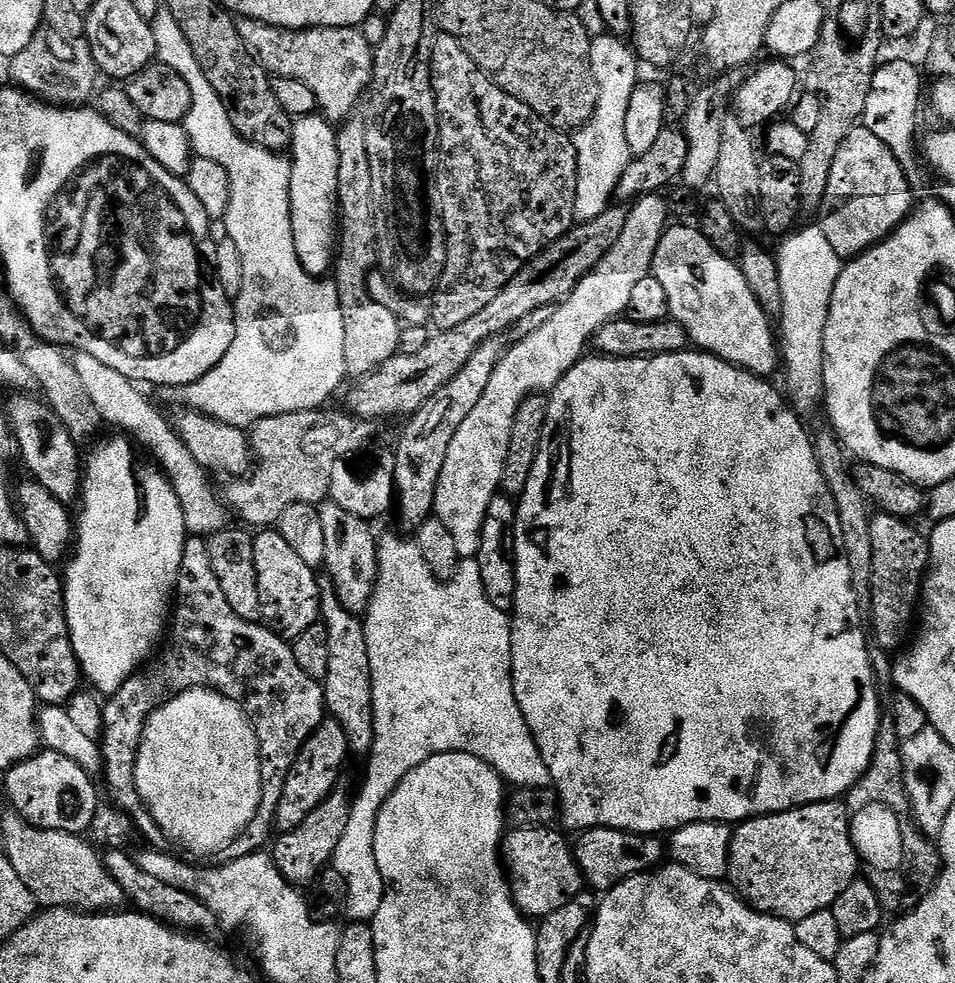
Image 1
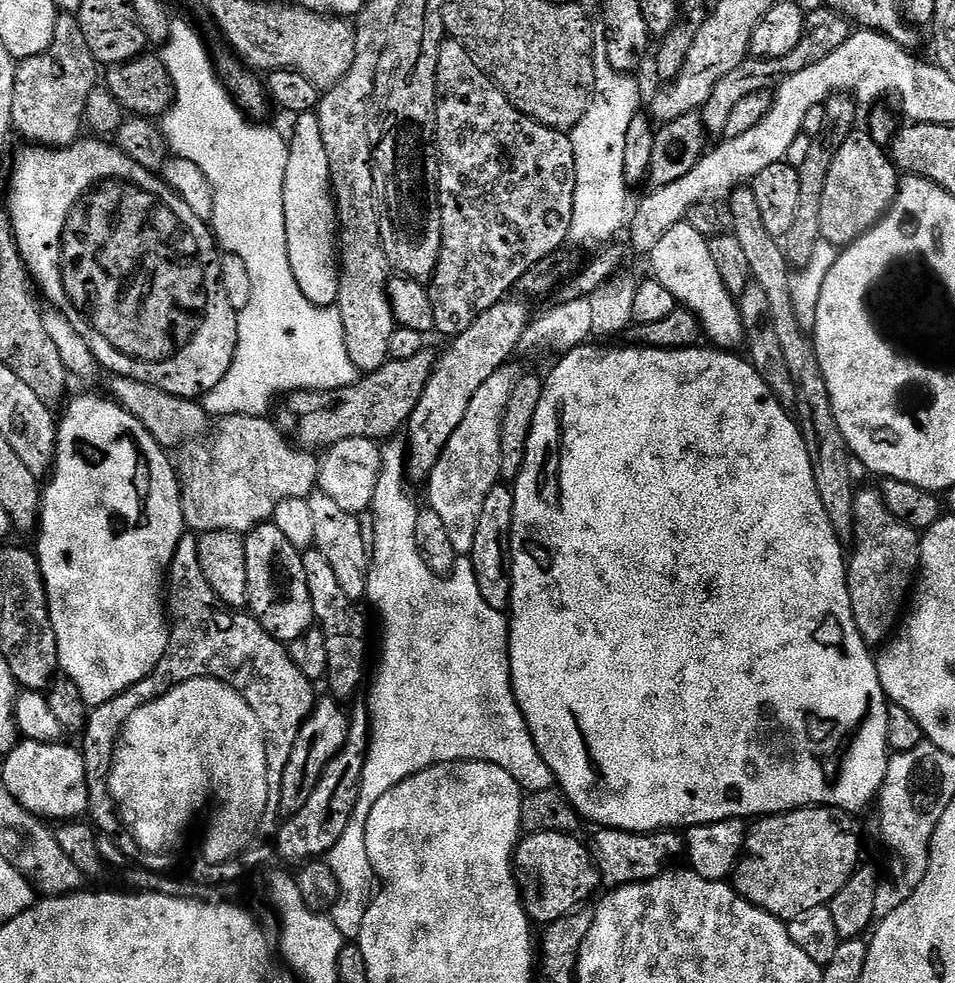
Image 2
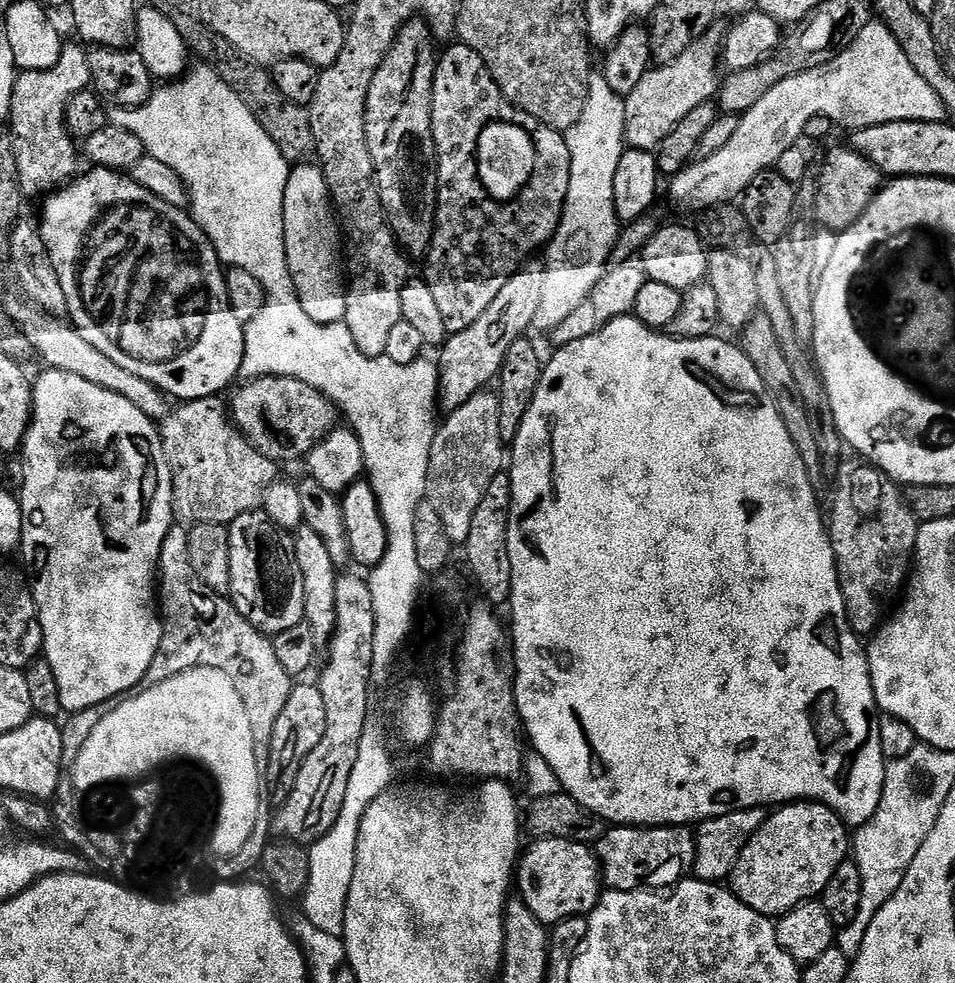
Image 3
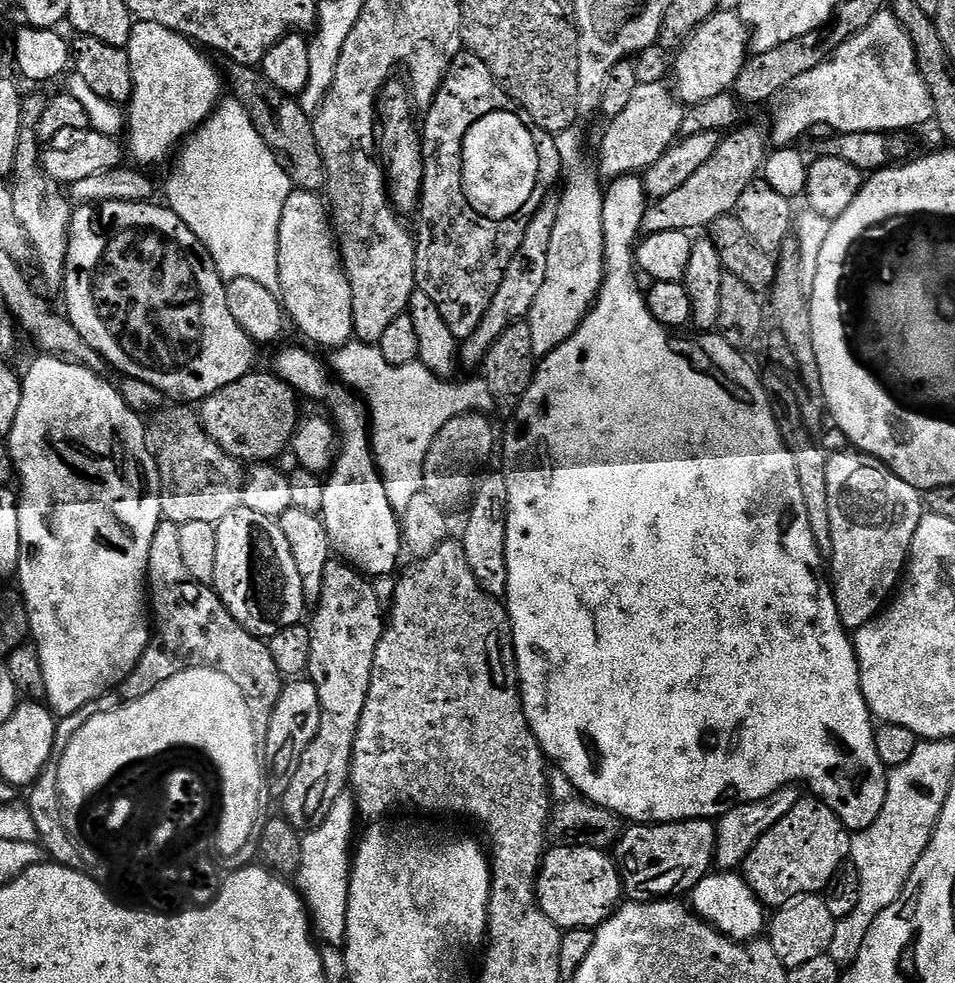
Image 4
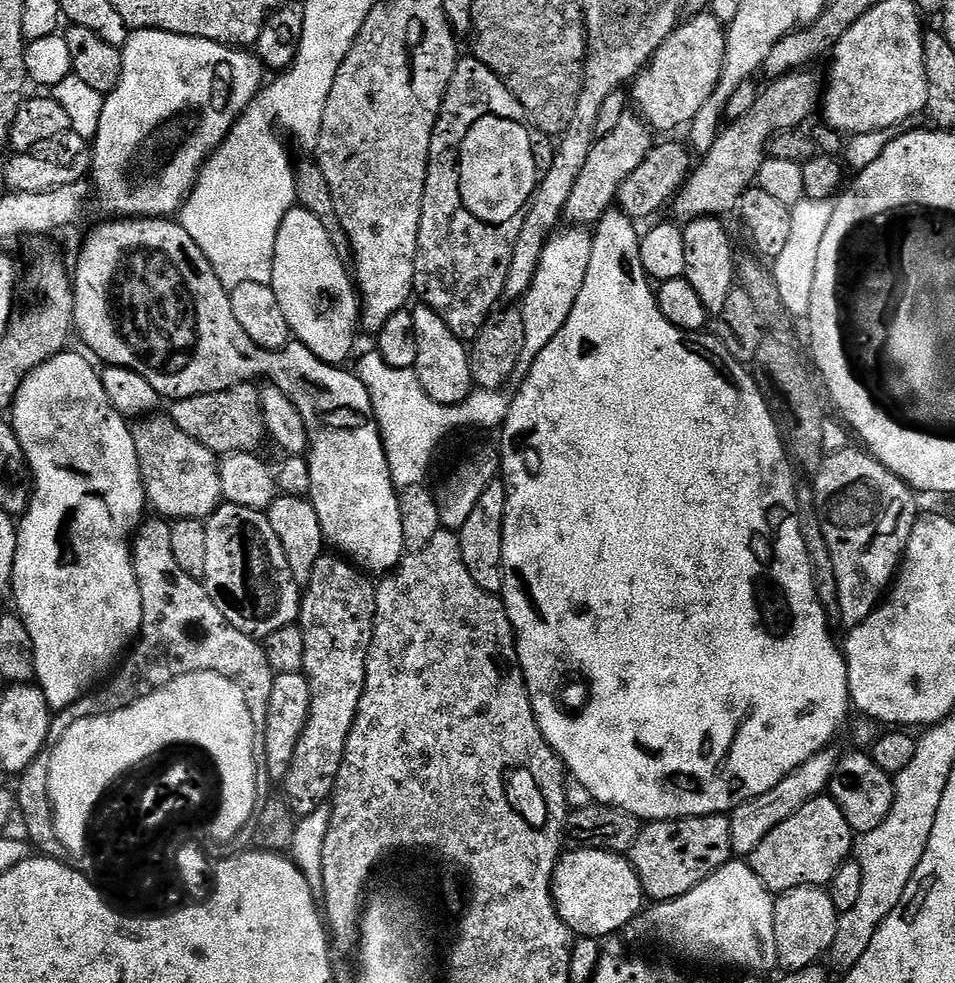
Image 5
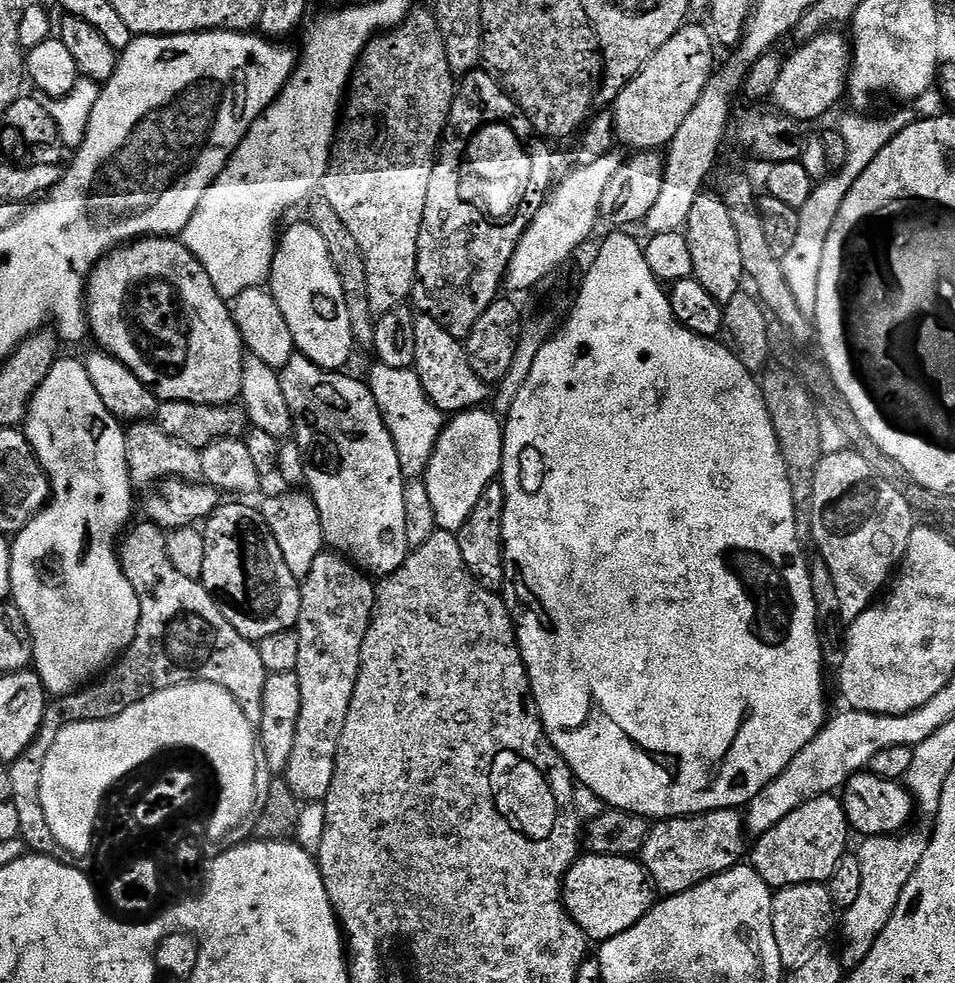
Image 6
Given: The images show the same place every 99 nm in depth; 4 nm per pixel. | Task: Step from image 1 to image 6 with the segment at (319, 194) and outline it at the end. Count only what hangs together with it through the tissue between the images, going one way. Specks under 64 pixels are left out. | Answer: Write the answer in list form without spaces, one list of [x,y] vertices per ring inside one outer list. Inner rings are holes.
[[[311,222],[292,224],[285,232],[283,229],[272,259],[270,291],[273,298],[277,300],[287,325],[290,326],[295,351],[320,368],[343,369],[345,367],[343,364],[352,356],[352,348],[357,347],[352,333],[350,310],[346,308],[346,290],[342,288],[342,278],[338,276],[338,270],[334,268],[334,261],[330,258],[330,249],[326,246],[326,238],[322,238],[322,234]]]

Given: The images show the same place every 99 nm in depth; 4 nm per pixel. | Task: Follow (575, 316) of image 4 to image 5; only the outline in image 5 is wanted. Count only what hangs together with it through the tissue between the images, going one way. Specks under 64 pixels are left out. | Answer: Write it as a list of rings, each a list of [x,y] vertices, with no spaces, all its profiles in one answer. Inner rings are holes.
[[[572,226],[569,229],[569,232],[561,231],[553,235],[544,247],[538,274],[534,274],[534,282],[519,305],[522,322],[526,322],[526,342],[522,358],[516,367],[517,373],[527,374],[534,358],[538,358],[538,354],[542,354],[546,346],[550,346],[550,338],[554,338],[554,334],[558,334],[558,330],[566,326],[566,318],[570,318],[570,310],[574,310],[578,290],[582,290],[586,268],[590,266],[592,232],[580,226]]]

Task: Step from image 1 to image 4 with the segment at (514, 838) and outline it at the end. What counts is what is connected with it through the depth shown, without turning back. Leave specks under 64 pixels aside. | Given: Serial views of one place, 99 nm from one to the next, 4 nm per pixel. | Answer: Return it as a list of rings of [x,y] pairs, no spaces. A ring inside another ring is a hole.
[[[549,847],[540,864],[540,873],[536,876],[536,897],[546,918],[550,918],[550,922],[562,930],[595,930],[611,918],[622,900],[622,885],[616,861],[607,851],[599,848]]]

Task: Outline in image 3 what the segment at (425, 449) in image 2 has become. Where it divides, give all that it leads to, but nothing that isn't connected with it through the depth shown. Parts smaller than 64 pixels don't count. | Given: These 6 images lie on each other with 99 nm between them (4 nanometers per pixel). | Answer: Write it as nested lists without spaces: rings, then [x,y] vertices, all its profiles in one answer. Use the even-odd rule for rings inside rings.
[[[521,267],[508,281],[502,290],[498,290],[498,298],[478,314],[478,318],[466,330],[451,333],[439,349],[438,371],[440,373],[440,391],[438,404],[445,413],[455,408],[466,406],[474,394],[485,391],[488,384],[500,375],[500,367],[506,356],[506,350],[514,346],[514,342],[525,339],[532,328],[534,313],[538,311],[538,297],[542,295],[543,271],[539,267]]]

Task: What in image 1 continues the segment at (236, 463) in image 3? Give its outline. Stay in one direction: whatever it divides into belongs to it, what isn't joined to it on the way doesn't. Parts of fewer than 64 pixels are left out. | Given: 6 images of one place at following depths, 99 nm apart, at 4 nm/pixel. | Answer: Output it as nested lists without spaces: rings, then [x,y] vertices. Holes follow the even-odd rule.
[[[313,410],[310,412],[291,412],[278,414],[270,418],[257,420],[250,429],[250,452],[254,457],[254,467],[246,478],[236,478],[228,488],[227,507],[236,511],[236,516],[245,525],[256,530],[264,530],[279,521],[282,510],[295,504],[314,504],[329,499],[328,480],[332,476],[334,466],[348,458],[348,455],[371,434],[373,425],[363,420],[357,420],[347,411],[324,412],[328,410]]]

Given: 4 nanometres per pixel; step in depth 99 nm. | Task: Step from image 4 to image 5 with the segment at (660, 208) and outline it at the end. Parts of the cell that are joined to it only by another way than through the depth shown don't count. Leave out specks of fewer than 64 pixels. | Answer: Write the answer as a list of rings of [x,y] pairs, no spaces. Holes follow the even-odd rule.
[[[801,70],[791,72],[785,76],[777,76],[771,81],[772,84],[767,89],[761,91],[758,102],[754,102],[750,114],[742,114],[742,118],[731,121],[721,131],[720,137],[716,139],[714,146],[703,155],[701,162],[691,171],[685,185],[677,193],[672,204],[672,211],[681,219],[679,221],[687,222],[697,220],[703,216],[723,217],[723,212],[728,212],[739,205],[745,192],[757,183],[760,175],[760,167],[766,158],[766,153],[769,151],[769,144],[772,143],[773,137],[779,132],[784,132],[788,129],[799,129],[801,126],[807,125],[813,119],[812,111],[817,111],[818,105],[822,100],[822,76],[812,72],[816,70]]]

